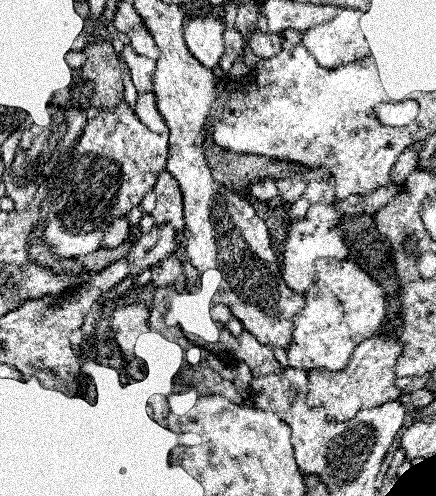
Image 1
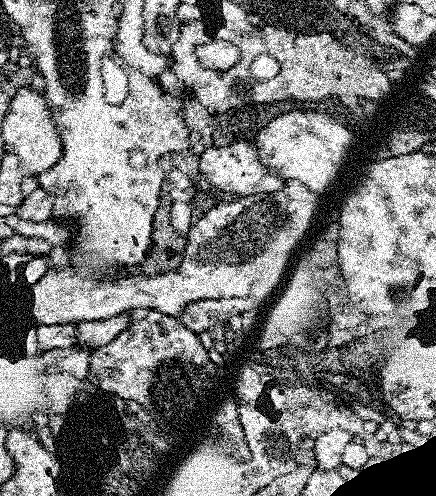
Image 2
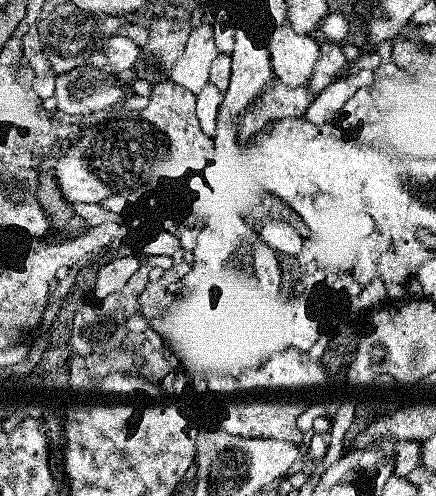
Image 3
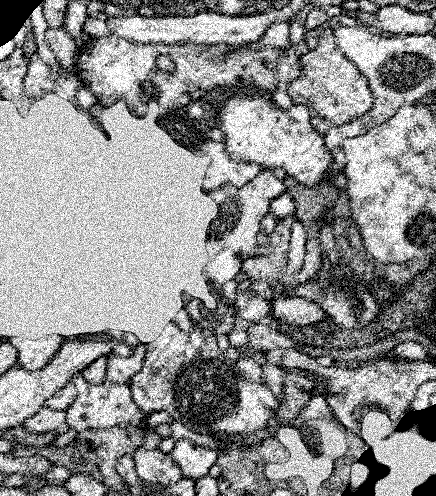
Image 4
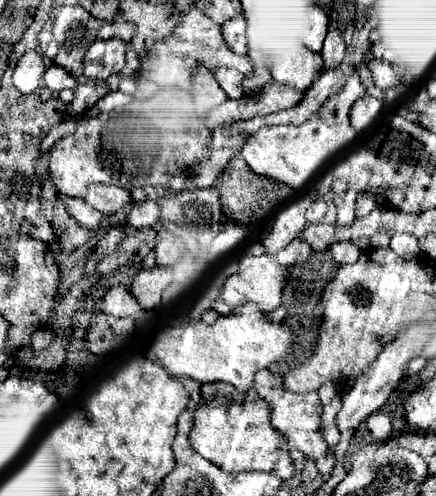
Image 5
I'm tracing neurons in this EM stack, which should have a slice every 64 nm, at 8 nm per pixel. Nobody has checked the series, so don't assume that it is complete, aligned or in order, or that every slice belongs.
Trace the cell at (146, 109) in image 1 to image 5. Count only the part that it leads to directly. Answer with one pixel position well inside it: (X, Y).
(206, 93)

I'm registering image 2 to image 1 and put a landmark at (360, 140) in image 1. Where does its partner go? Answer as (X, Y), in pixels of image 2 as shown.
(141, 123)

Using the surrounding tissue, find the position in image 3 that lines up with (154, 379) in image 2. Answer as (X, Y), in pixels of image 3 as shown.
(160, 132)

